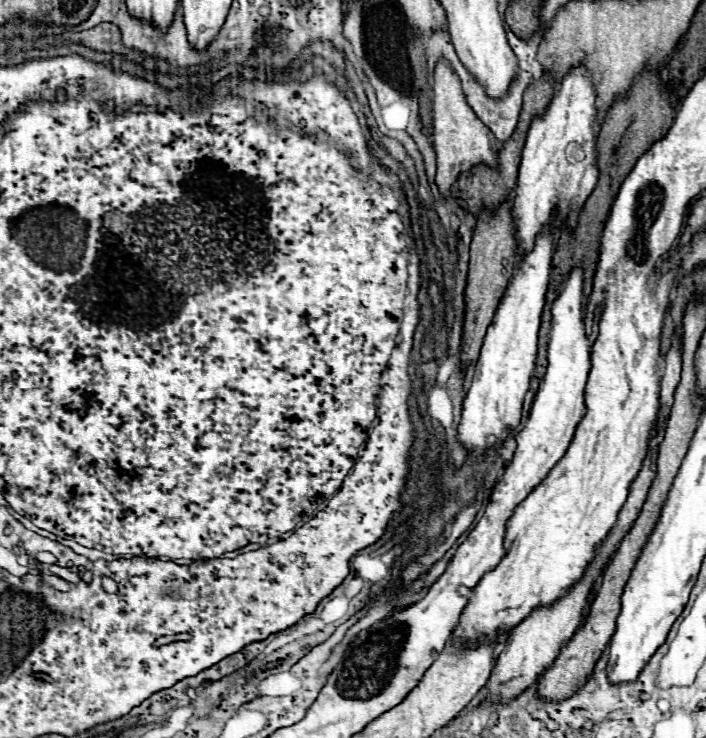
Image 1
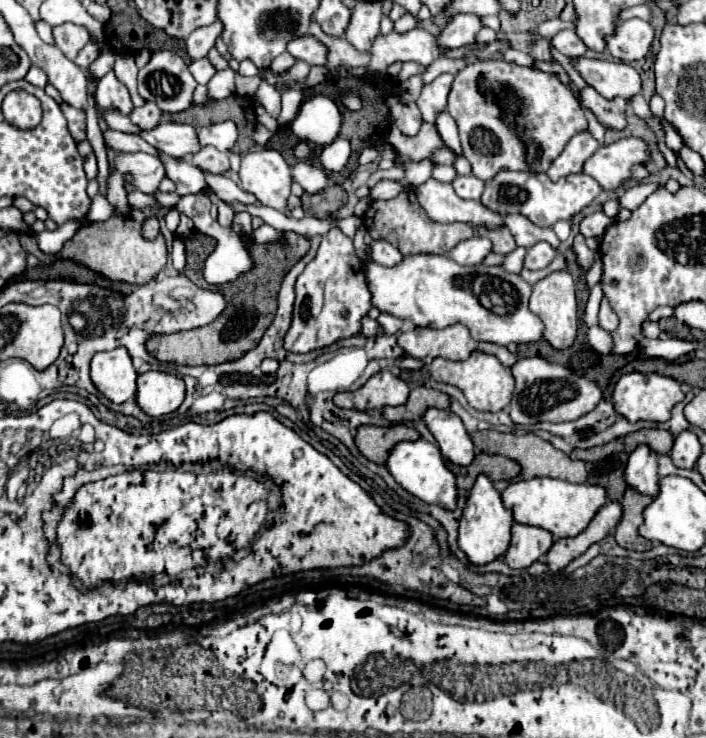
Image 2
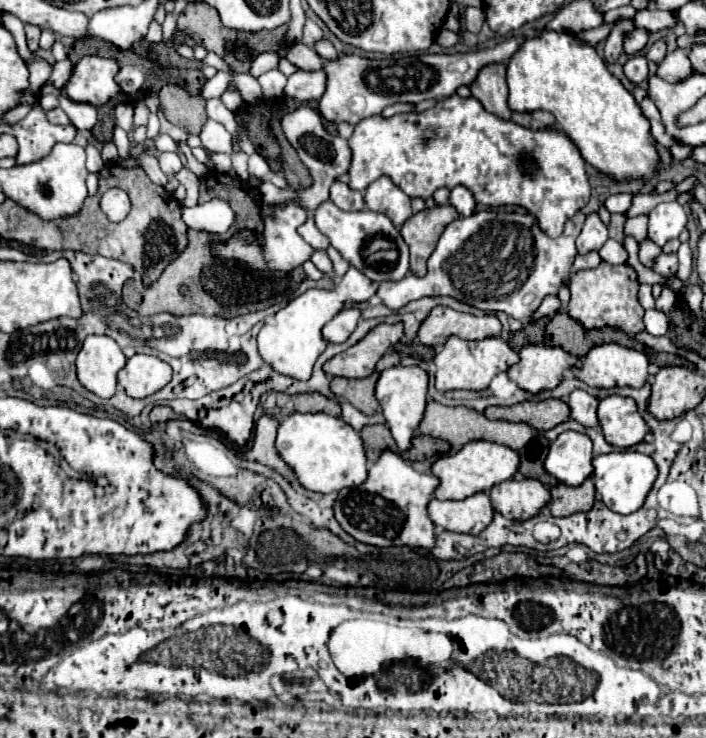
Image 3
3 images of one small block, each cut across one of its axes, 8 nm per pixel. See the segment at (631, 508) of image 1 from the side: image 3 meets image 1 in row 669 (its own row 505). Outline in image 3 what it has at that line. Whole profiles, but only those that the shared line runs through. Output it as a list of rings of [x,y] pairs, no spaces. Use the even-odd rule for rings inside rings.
[[[516,478],[496,484],[490,490],[496,512],[510,520],[530,520],[546,504],[550,504],[550,490],[534,478]]]

